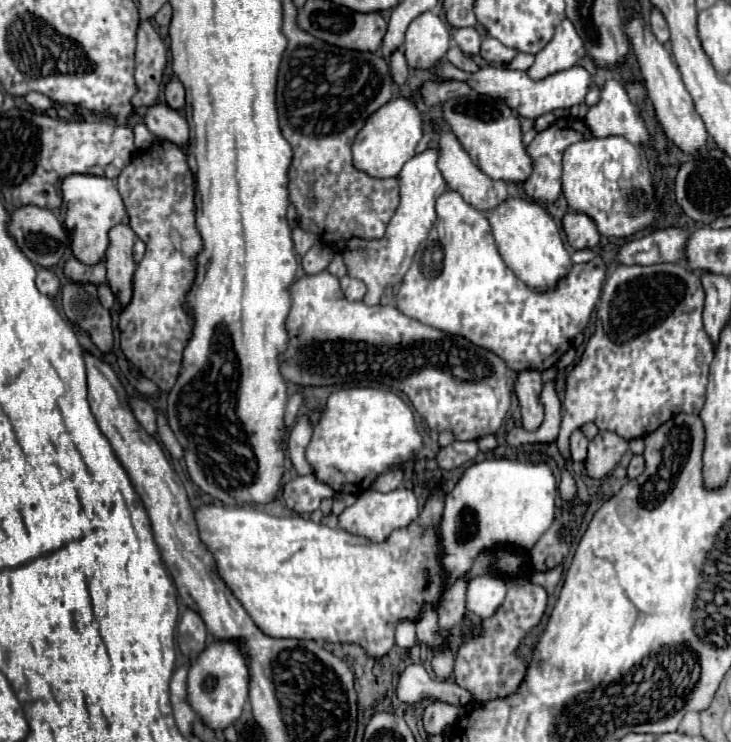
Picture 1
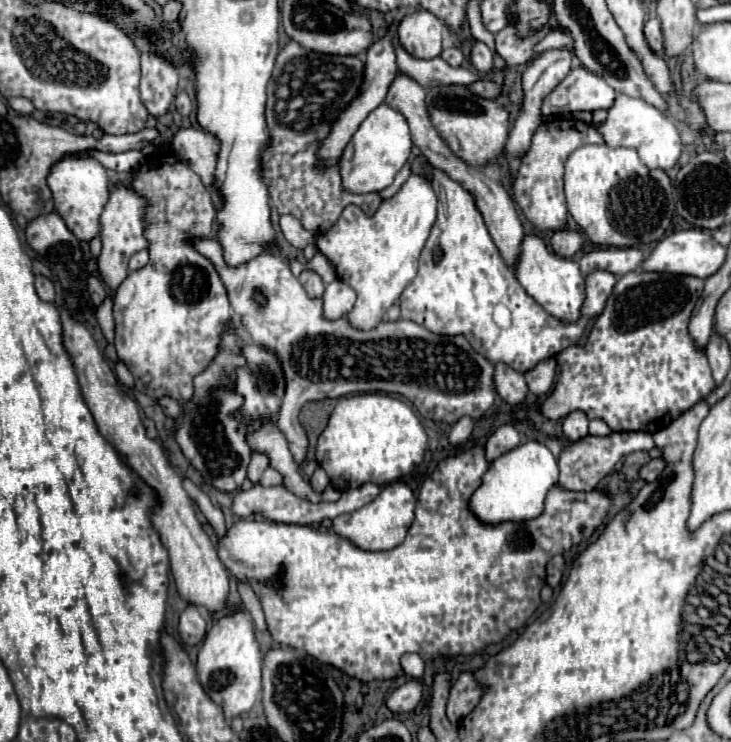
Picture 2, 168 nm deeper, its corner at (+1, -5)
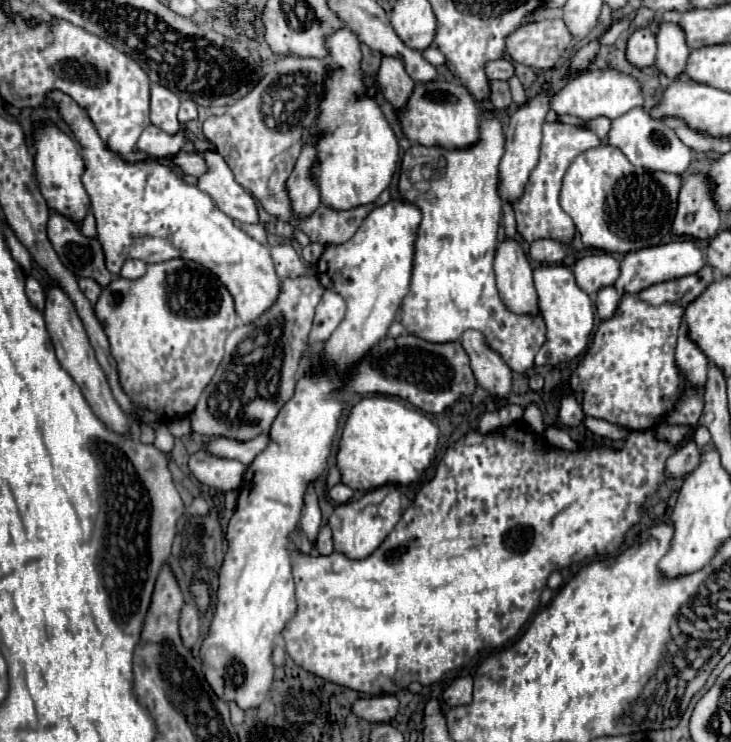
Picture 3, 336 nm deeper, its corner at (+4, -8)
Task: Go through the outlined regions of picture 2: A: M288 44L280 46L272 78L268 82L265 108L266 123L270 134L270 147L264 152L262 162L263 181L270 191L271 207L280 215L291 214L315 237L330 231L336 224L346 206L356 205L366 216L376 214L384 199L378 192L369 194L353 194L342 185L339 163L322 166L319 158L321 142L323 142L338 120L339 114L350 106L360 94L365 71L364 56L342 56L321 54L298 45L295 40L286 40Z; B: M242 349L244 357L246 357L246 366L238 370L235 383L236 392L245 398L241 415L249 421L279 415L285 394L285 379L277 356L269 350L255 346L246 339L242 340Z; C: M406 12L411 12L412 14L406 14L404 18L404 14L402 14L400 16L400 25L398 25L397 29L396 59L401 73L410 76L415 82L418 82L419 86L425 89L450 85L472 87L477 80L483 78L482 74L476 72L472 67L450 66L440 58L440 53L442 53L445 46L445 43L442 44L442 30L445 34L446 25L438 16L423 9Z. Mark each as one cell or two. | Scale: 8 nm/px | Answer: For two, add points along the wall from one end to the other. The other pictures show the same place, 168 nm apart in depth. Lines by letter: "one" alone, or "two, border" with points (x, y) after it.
A: one
B: one
C: two, border (398, 41), (409, 53), (419, 59), (439, 57)

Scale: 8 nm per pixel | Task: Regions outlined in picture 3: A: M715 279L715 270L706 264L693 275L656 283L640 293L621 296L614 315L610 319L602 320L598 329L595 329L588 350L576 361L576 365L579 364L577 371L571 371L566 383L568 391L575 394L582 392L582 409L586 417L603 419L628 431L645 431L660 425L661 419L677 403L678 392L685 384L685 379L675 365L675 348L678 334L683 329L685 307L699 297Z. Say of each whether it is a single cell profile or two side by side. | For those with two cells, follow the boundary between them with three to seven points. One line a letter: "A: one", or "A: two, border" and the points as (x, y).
A: one

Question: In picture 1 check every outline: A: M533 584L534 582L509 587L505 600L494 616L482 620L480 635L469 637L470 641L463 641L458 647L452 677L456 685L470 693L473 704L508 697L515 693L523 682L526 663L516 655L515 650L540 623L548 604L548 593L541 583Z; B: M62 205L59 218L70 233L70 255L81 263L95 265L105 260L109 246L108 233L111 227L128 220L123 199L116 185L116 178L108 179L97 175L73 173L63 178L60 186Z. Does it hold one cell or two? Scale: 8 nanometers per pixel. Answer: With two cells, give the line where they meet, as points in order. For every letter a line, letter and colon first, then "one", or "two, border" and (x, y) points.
A: one
B: one

